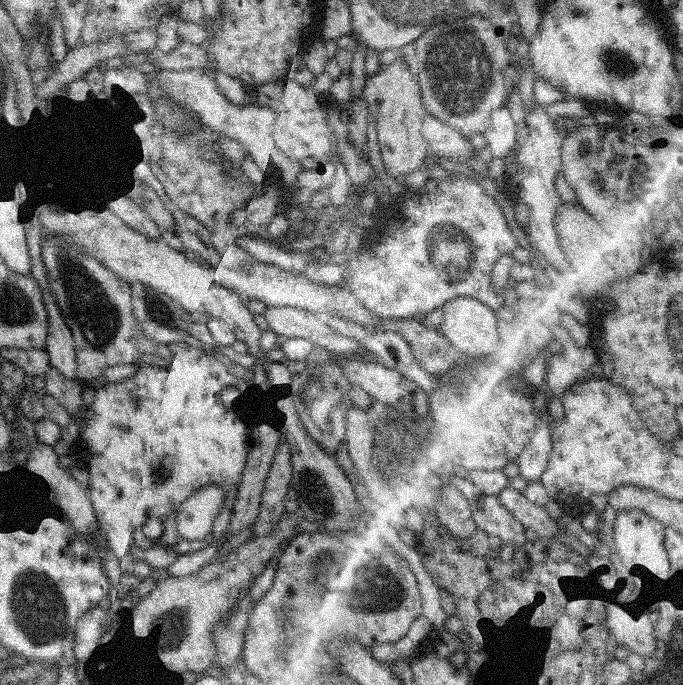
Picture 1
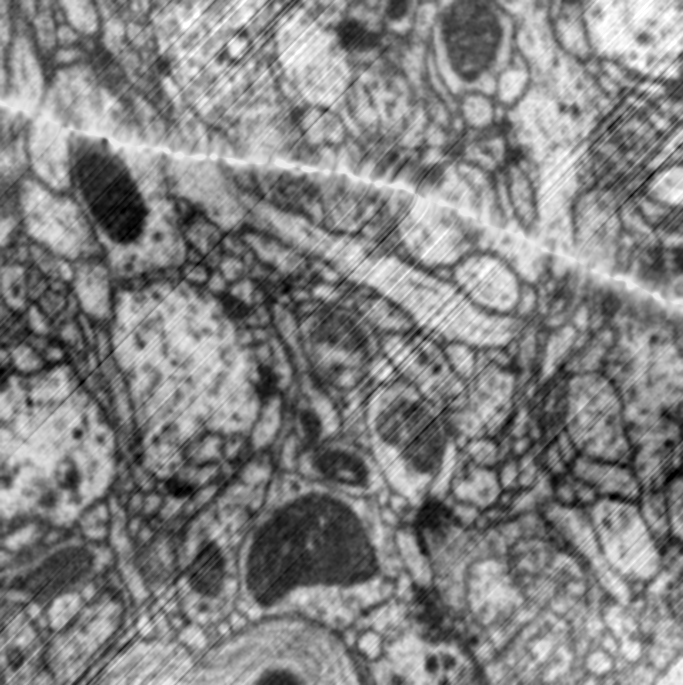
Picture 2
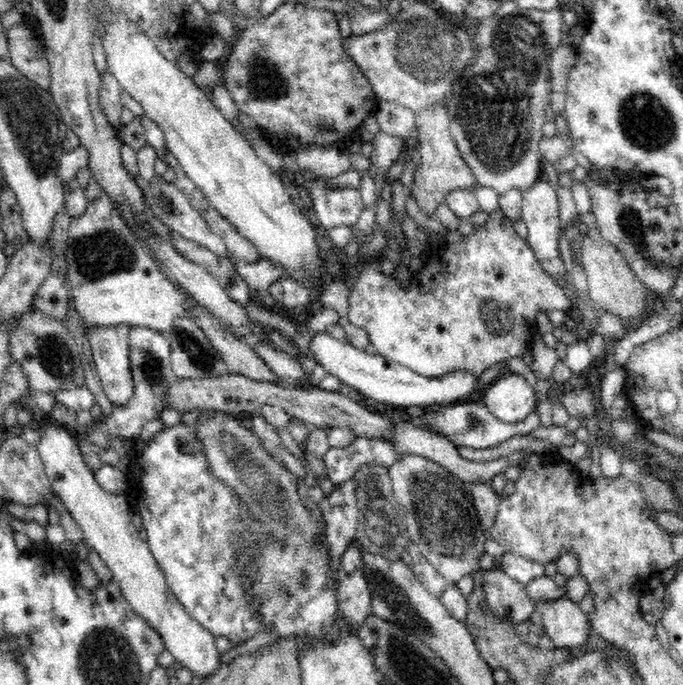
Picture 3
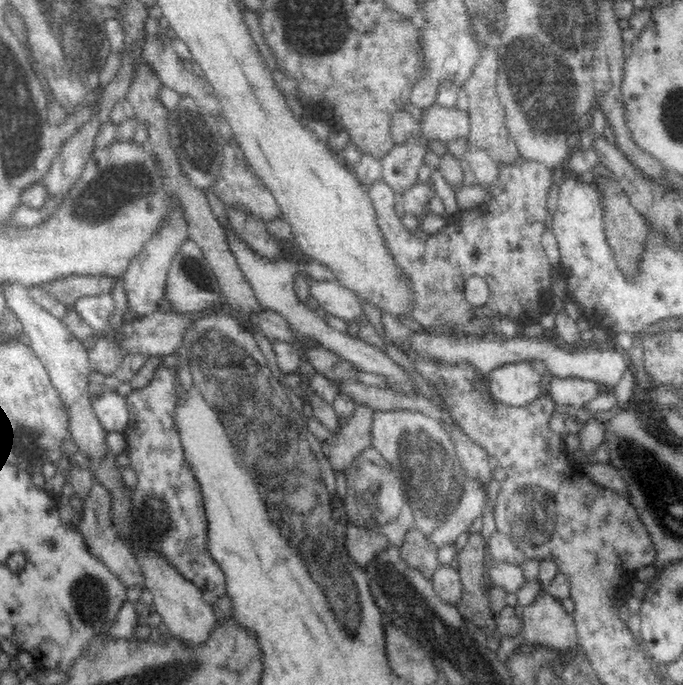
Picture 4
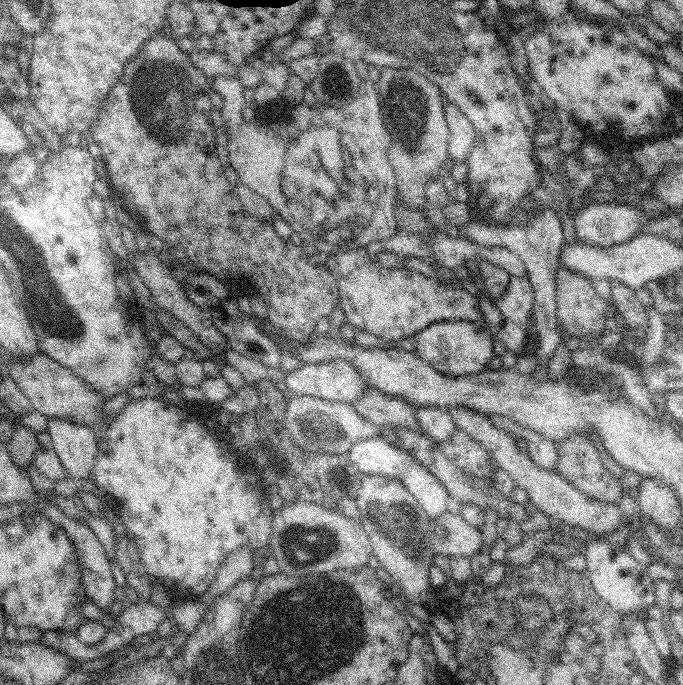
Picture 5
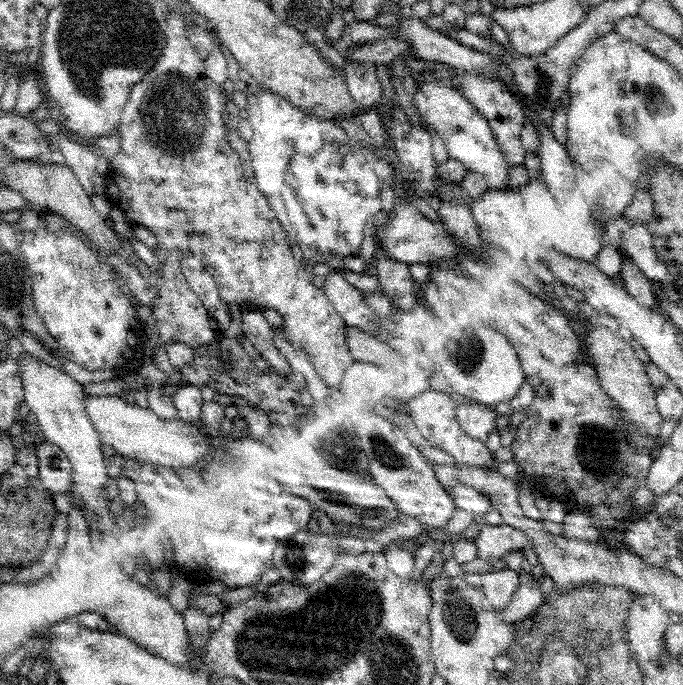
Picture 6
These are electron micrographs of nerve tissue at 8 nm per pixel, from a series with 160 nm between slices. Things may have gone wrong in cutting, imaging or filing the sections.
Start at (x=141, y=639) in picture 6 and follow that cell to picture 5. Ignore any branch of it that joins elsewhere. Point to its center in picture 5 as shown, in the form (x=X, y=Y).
(x=77, y=446)

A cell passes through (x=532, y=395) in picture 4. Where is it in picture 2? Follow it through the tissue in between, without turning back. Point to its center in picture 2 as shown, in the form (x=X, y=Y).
(x=487, y=282)

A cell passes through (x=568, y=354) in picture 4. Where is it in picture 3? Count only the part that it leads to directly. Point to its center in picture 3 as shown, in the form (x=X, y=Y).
(x=380, y=381)

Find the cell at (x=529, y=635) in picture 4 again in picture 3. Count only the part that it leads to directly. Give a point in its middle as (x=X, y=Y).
(x=567, y=627)

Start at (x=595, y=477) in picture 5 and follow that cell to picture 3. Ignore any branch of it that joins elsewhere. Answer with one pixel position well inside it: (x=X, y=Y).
(x=610, y=527)

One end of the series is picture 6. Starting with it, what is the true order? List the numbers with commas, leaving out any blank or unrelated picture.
6, 5, 2, 1, 3, 4

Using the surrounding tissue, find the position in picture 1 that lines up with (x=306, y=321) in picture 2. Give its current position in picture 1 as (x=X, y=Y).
(x=294, y=370)

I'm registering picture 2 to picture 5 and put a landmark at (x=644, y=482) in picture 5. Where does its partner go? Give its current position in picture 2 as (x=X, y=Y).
(x=660, y=444)

